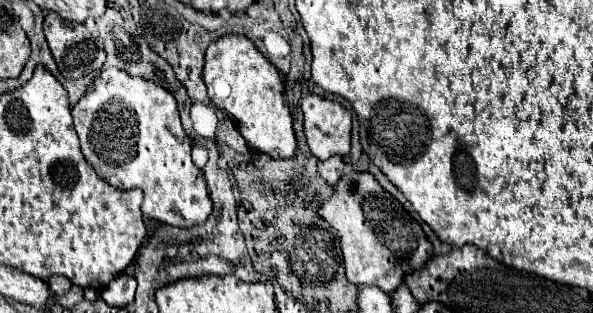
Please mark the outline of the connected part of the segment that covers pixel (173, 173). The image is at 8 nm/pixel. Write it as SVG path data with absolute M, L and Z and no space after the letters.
M106 68L88 88L84 100L80 100L80 104L72 108L72 116L74 116L74 130L80 138L86 162L112 188L124 188L124 190L142 188L144 192L142 214L146 218L160 220L164 224L178 228L190 228L202 224L208 218L208 214L212 212L212 200L206 192L206 180L190 158L192 140L182 128L176 100L166 88L160 88L160 84L154 84L146 78L130 76L118 68Z

